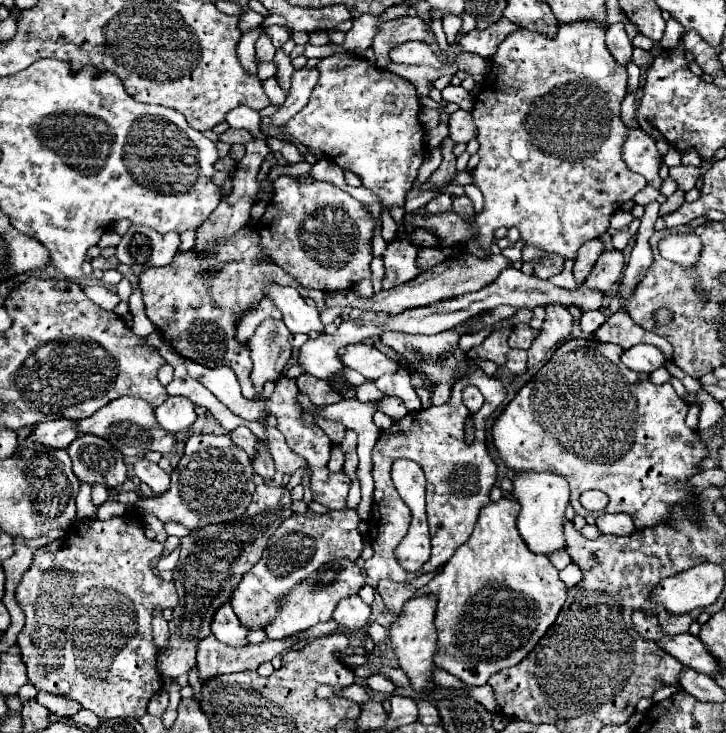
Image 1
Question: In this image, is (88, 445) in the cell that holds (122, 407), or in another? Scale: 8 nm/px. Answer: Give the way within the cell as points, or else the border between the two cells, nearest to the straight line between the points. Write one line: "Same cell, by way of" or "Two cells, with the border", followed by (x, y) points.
Two cells, with the border (80, 434), (92, 434), (107, 440), (124, 457)

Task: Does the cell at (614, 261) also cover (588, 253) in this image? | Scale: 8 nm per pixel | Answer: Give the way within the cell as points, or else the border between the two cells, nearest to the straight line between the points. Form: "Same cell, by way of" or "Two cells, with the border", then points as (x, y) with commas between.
Two cells, with the border (581, 286), (583, 280), (589, 276), (593, 266), (597, 263), (599, 256), (605, 250)

